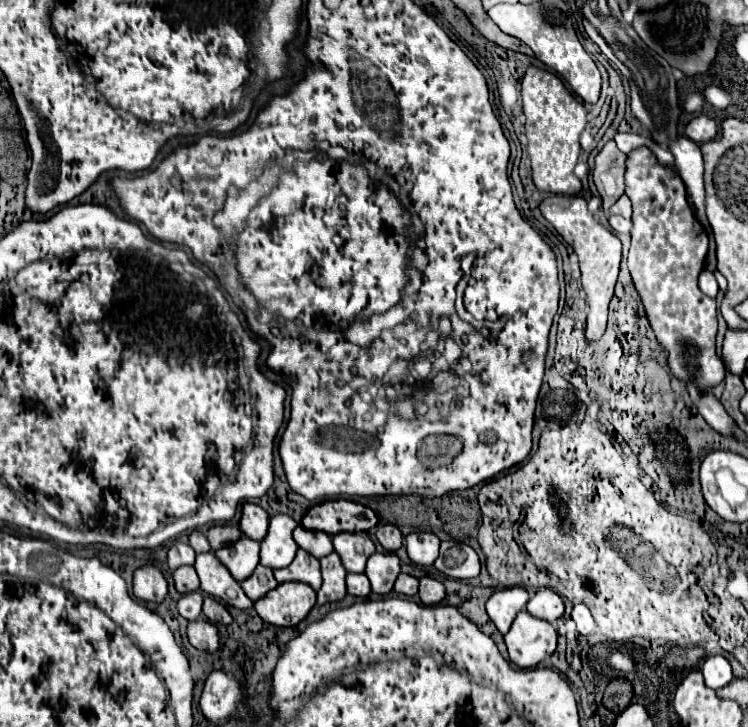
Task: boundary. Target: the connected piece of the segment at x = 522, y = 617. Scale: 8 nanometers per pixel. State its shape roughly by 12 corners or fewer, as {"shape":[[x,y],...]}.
{"shape":[[519,612],[505,634],[509,660],[531,668],[555,652],[557,630]]}

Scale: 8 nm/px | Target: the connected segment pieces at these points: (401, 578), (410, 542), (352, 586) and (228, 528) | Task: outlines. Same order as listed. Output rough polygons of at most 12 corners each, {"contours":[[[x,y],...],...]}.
{"contours":[[[399,574],[395,592],[415,596],[419,582],[409,574]],[[413,532],[405,548],[415,564],[437,560],[439,538],[433,532]],[[347,574],[347,592],[367,596],[371,592],[367,576]],[[215,524],[207,530],[213,550],[241,538],[231,524]]]}

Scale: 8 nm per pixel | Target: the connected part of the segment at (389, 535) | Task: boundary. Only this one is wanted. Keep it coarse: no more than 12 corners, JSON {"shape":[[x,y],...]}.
{"shape":[[381,526],[375,538],[387,552],[403,544],[399,528]]}

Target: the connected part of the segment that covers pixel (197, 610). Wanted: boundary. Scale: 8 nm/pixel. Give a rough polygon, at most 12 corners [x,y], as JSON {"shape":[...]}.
{"shape":[[183,594],[177,610],[183,618],[201,618],[203,594]]}

